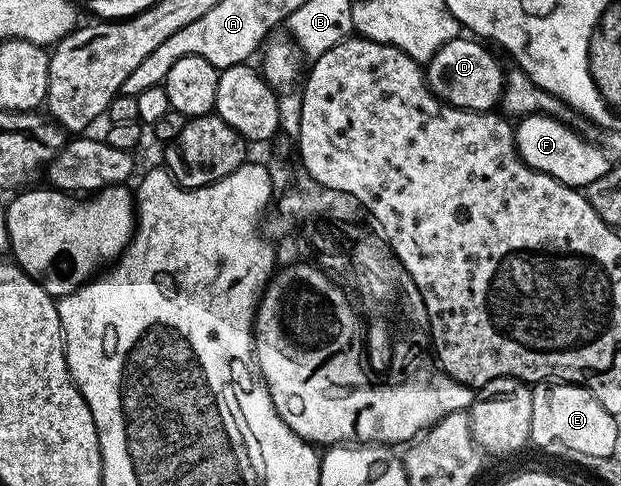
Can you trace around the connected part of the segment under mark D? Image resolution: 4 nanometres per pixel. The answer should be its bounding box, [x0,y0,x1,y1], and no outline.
[424,36,507,111]

